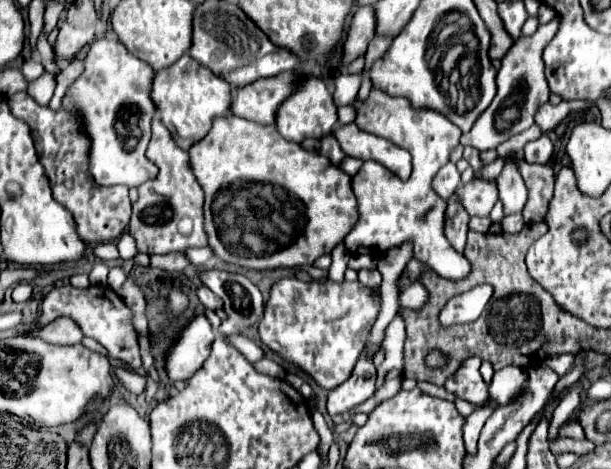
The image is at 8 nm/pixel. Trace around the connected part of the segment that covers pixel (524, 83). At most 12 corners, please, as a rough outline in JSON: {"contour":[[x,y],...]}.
{"contour":[[558,16],[520,36],[502,58],[498,94],[472,130],[534,124],[548,102],[542,52]]}

